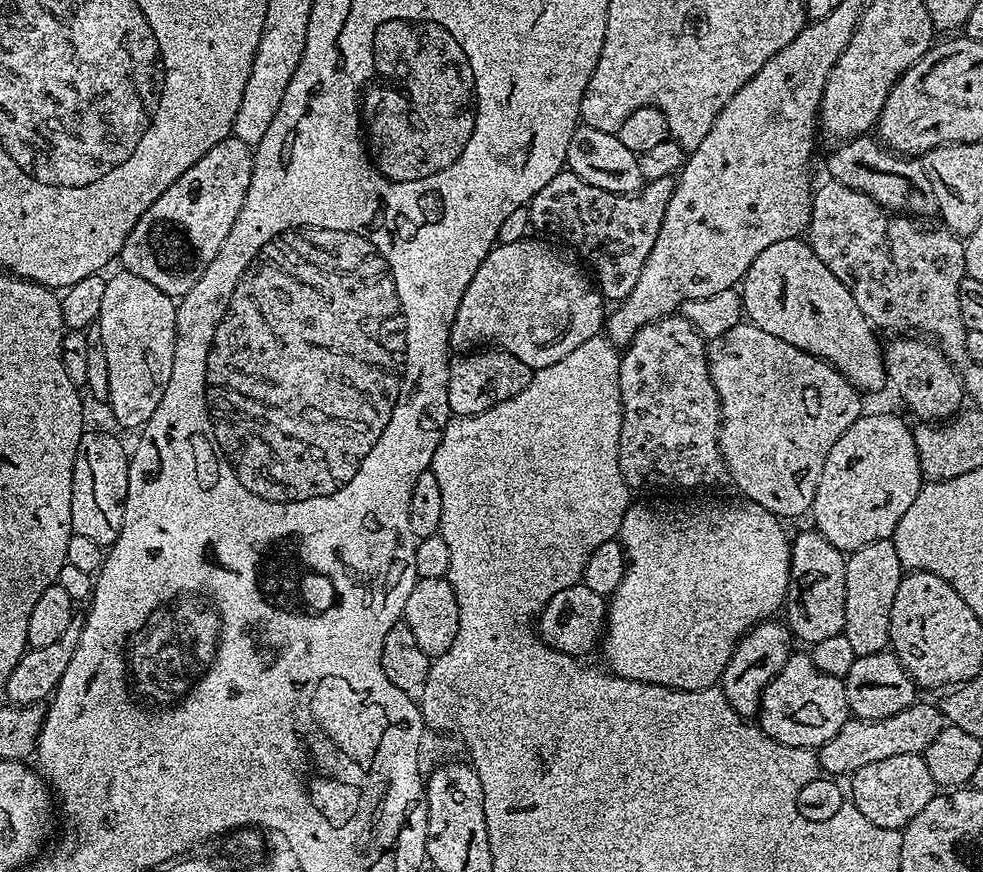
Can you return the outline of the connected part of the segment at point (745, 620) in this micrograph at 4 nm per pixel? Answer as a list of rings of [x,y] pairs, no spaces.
[[[636,502],[629,503],[628,513],[624,515],[623,526],[620,528],[620,535],[618,537],[618,543],[624,550],[624,558],[626,561],[626,567],[624,570],[624,578],[622,580],[622,586],[618,586],[618,590],[607,601],[607,629],[603,636],[602,641],[602,653],[604,652],[604,660],[608,663],[606,666],[607,671],[614,677],[620,677],[623,680],[632,681],[635,684],[640,685],[655,685],[657,688],[671,689],[673,692],[685,692],[685,693],[700,693],[707,692],[715,689],[717,685],[721,683],[724,668],[728,663],[732,661],[732,654],[737,649],[741,640],[743,640],[757,625],[771,621],[772,616],[776,611],[783,609],[786,604],[786,593],[788,591],[788,583],[792,581],[792,546],[790,543],[790,536],[780,529],[781,521],[774,514],[767,512],[762,506],[751,502],[739,502],[740,504],[688,504],[683,508],[682,505],[676,504],[636,504]]]

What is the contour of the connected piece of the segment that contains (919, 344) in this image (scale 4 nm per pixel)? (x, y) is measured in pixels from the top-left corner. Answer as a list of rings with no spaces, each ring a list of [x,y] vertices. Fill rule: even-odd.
[[[896,338],[892,345],[883,349],[886,380],[889,385],[896,384],[896,392],[900,400],[920,419],[920,422],[948,422],[961,411],[960,403],[965,403],[966,393],[957,369],[945,356],[935,343],[925,342],[920,338]]]

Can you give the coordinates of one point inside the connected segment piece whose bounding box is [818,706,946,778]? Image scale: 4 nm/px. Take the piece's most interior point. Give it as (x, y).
(860, 745)

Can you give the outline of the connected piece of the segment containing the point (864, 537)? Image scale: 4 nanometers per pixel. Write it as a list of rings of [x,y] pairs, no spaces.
[[[880,412],[877,416],[864,414],[842,436],[834,450],[830,450],[822,470],[822,482],[818,482],[810,520],[816,523],[813,524],[815,531],[820,532],[830,546],[843,554],[853,554],[894,535],[898,522],[902,522],[910,506],[914,506],[921,490],[920,459],[913,429],[908,429],[898,417],[888,412]]]

